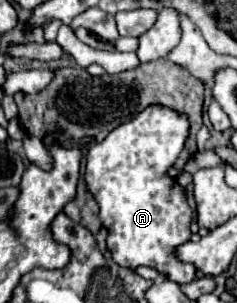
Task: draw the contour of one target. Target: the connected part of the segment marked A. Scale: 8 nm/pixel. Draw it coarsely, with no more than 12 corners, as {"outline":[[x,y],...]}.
{"outline":[[150,105],[90,145],[88,191],[120,267],[180,285],[192,209],[168,175],[190,119]]}

